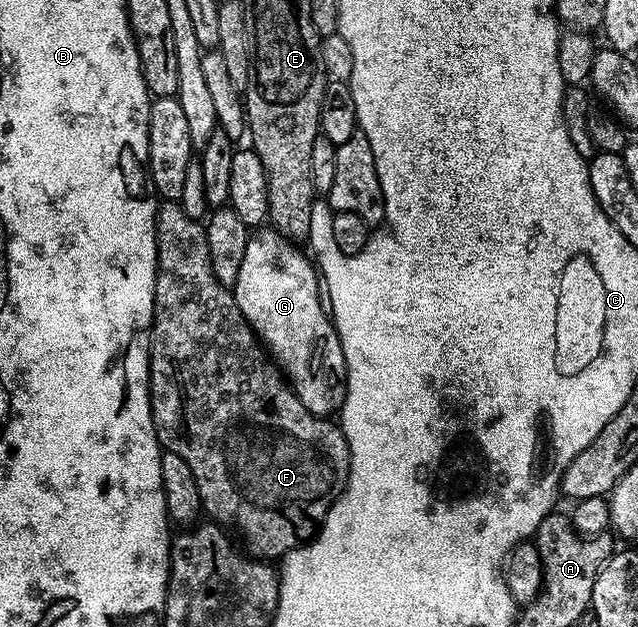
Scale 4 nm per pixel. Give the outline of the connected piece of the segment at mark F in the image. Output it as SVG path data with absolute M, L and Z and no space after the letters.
M177 201L160 202L155 215L155 240L157 241L157 261L159 268L155 274L155 320L151 323L151 416L160 444L166 450L177 453L189 461L193 477L197 477L197 493L203 502L203 511L220 525L232 523L243 534L247 542L246 550L252 556L264 561L279 561L294 547L302 547L318 532L331 506L338 501L347 488L347 478L351 472L351 454L347 438L338 422L322 415L314 415L291 390L284 374L269 358L262 342L257 338L247 319L237 309L234 294L217 277L213 277L213 265L209 261L209 241L206 226L200 220L189 217Z

